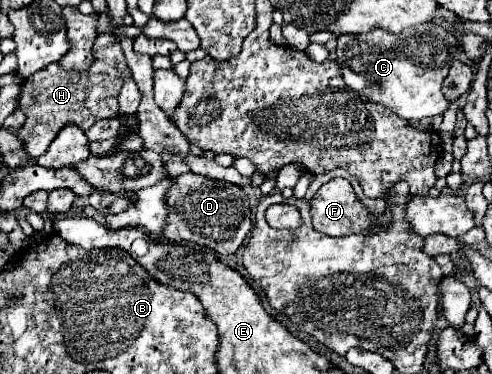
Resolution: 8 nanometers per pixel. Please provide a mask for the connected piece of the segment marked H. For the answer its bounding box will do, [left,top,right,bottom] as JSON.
[16,33,132,157]

